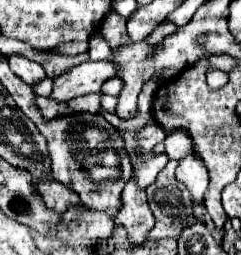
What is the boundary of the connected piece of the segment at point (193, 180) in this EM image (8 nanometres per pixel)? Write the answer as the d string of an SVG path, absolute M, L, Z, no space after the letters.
M191 154L179 161L175 176L181 183L187 185L187 189L193 195L203 195L203 191L207 189L207 183L209 183L207 169L203 167L203 161L195 154Z

